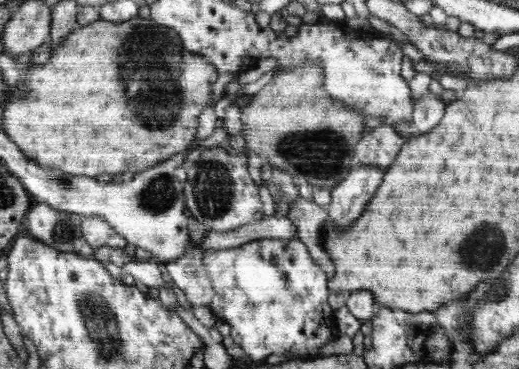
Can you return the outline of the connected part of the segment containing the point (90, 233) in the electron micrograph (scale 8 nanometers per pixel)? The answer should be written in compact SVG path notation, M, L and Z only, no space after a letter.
M88 216L81 220L81 233L85 241L92 247L111 247L122 249L127 247L127 240L113 230L113 226L105 218Z

